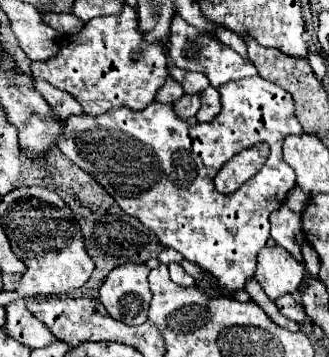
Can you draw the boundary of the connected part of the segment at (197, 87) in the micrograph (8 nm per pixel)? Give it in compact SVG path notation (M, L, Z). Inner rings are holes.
M170 66L168 70L170 70L170 76L182 84L186 94L196 94L196 92L202 92L206 86L210 86L204 72L186 72L186 70L180 70L176 66Z

